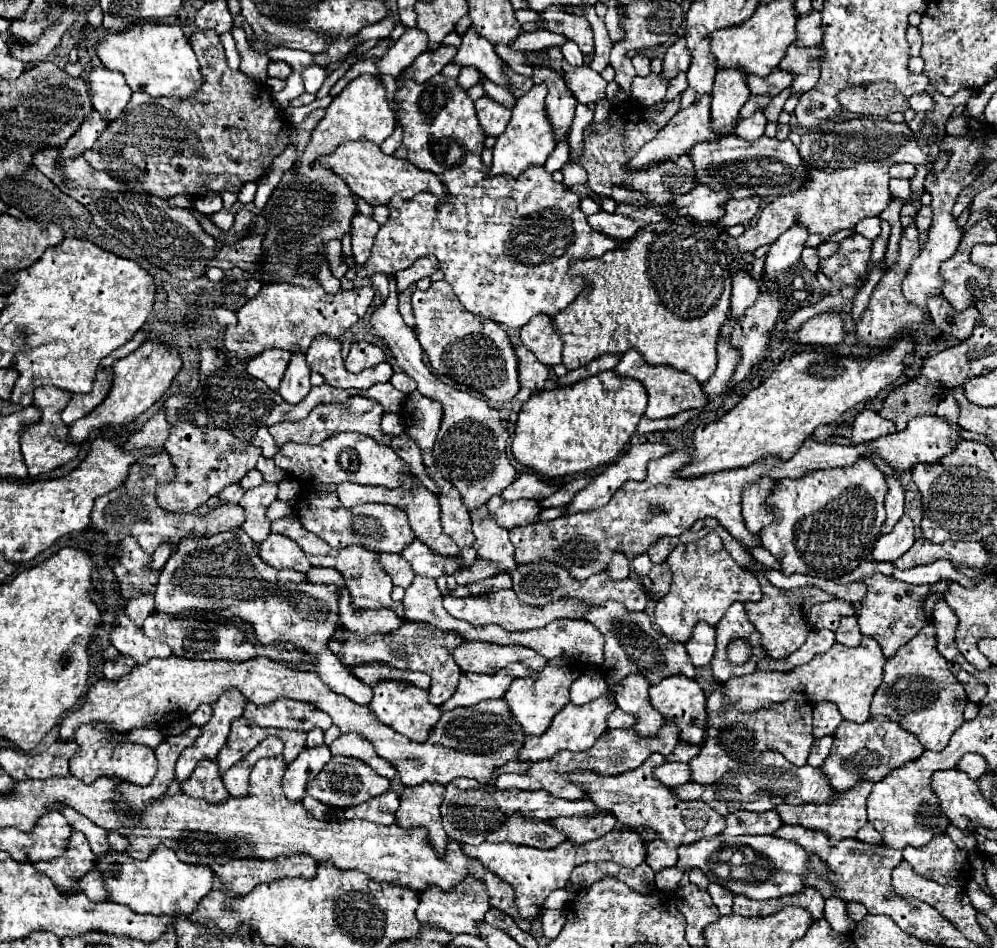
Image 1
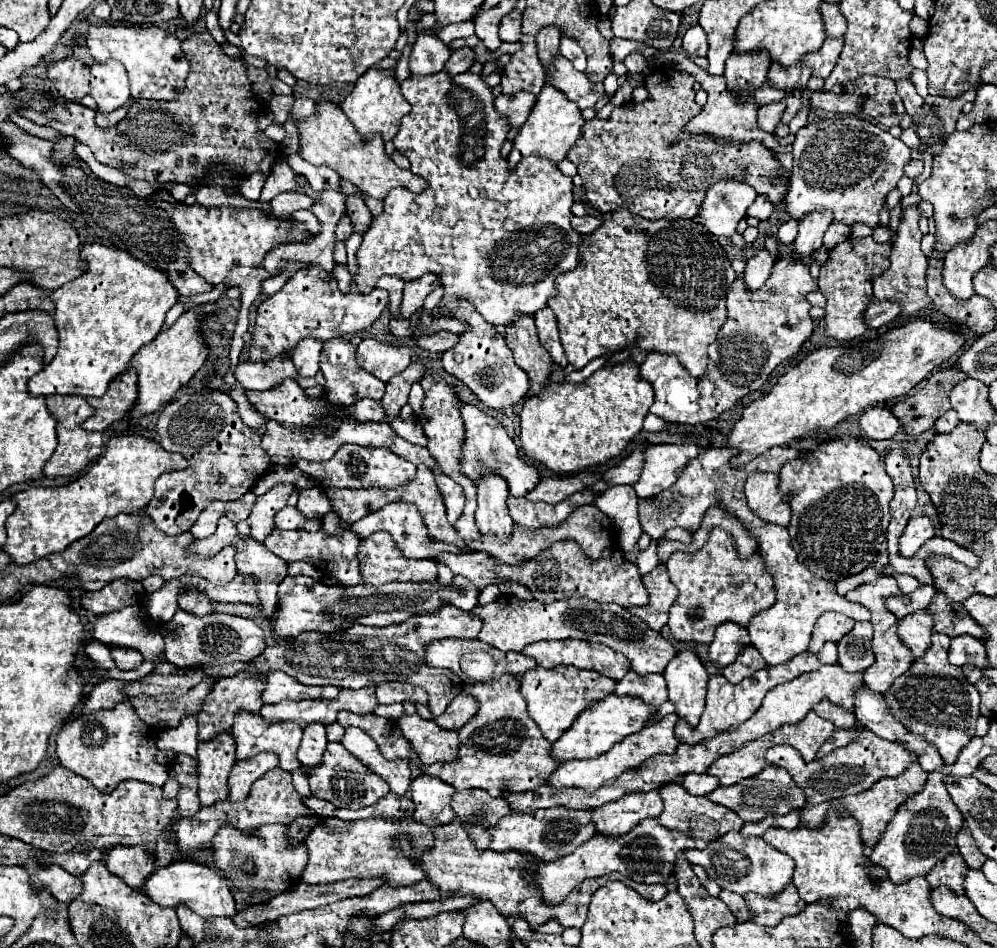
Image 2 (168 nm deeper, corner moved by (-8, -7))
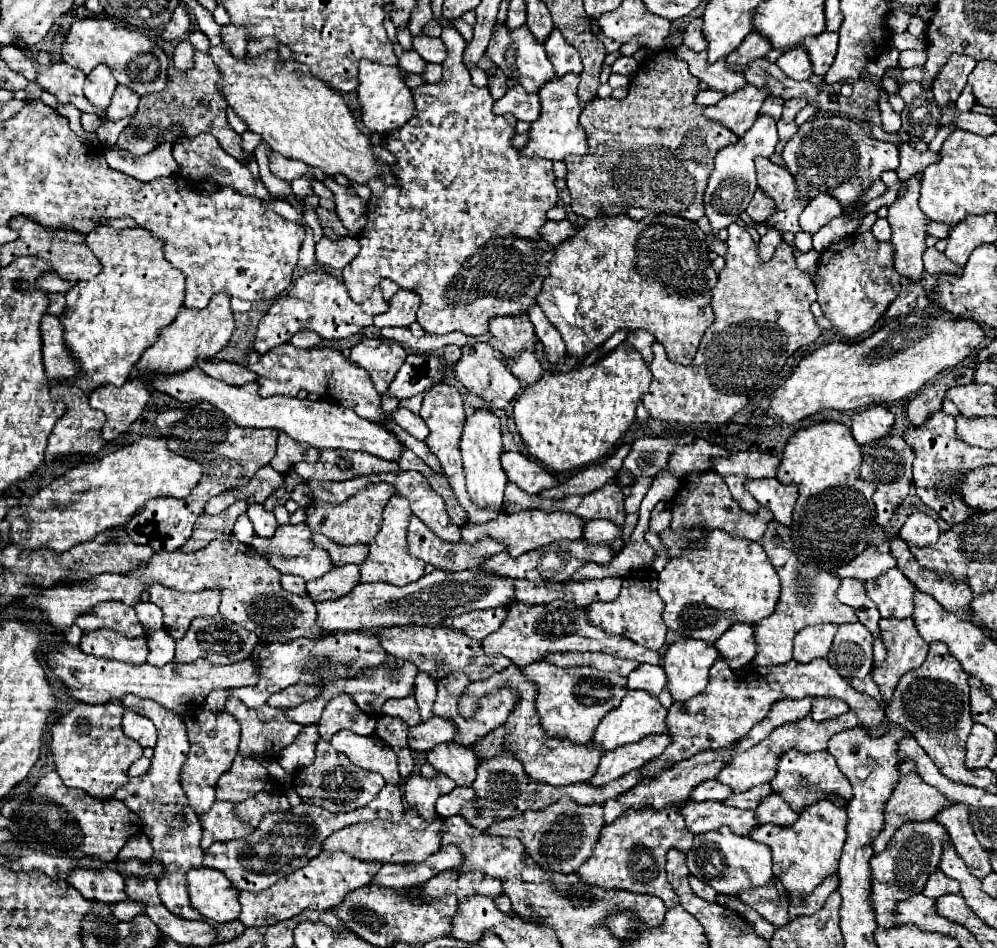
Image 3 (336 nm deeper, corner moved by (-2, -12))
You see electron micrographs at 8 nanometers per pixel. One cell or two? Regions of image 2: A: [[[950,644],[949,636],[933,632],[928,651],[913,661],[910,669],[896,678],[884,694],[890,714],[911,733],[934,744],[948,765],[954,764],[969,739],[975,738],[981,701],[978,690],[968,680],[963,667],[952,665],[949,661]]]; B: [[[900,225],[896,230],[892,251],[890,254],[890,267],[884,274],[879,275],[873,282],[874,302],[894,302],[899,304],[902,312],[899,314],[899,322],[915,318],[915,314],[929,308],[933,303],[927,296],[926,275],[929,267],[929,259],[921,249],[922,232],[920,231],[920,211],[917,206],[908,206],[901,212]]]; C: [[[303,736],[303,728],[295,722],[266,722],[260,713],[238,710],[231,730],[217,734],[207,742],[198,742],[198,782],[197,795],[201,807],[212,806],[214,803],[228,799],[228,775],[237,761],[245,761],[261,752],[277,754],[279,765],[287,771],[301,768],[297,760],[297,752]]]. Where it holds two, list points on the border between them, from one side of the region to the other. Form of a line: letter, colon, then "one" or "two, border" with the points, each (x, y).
A: one
B: one
C: two, border (231, 730), (234, 741), (234, 757), (237, 760)

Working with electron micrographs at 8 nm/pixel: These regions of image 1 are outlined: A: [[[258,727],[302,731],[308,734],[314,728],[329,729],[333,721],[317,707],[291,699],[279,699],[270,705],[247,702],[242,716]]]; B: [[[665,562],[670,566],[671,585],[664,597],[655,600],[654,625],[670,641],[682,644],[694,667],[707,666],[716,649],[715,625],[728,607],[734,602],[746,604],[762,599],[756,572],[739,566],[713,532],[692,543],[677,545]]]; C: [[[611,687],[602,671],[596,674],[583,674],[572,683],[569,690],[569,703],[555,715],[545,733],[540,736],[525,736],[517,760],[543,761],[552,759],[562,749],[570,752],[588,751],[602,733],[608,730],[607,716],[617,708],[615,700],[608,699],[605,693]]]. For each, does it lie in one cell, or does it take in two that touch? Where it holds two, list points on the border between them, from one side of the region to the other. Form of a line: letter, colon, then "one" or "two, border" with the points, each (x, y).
A: one
B: two, border (714, 626), (708, 622), (699, 621), (682, 645)
C: two, border (604, 694), (584, 704), (578, 705), (571, 701), (569, 702)

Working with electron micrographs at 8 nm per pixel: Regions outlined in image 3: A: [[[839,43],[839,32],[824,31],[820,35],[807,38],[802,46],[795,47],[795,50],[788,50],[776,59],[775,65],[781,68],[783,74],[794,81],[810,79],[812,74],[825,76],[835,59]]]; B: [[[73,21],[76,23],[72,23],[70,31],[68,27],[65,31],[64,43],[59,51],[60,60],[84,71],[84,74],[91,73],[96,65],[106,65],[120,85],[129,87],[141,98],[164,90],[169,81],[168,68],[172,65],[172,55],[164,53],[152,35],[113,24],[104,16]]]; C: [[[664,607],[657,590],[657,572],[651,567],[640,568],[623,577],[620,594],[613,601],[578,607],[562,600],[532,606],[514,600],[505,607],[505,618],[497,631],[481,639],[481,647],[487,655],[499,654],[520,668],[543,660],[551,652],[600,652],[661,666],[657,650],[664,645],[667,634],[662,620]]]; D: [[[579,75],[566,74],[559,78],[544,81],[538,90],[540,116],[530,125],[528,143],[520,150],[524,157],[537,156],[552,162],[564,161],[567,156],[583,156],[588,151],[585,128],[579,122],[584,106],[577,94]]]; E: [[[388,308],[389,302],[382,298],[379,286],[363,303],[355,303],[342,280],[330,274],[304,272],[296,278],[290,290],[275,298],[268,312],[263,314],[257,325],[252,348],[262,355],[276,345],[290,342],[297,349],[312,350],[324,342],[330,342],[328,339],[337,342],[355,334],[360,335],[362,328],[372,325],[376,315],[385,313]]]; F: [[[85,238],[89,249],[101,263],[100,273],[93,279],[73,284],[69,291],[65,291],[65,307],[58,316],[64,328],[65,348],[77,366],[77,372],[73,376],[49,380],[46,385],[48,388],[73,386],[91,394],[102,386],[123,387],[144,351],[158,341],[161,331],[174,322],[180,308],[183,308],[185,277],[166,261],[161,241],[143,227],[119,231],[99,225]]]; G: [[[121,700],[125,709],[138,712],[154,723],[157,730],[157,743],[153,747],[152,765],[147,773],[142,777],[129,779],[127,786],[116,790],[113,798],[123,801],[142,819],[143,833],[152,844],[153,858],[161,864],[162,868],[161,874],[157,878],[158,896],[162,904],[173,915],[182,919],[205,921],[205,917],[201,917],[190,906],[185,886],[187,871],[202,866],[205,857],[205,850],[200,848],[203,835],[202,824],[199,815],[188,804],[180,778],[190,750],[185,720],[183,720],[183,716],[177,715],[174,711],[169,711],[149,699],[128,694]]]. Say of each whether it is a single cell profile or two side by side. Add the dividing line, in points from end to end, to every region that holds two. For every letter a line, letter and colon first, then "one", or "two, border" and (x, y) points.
A: two, border (803, 45), (809, 59), (813, 73)
B: one
C: two, border (585, 607), (587, 616), (605, 630), (631, 638), (639, 644), (656, 650)
D: one
E: two, border (288, 341), (297, 332), (305, 329), (313, 330), (324, 341)
F: one
G: one

